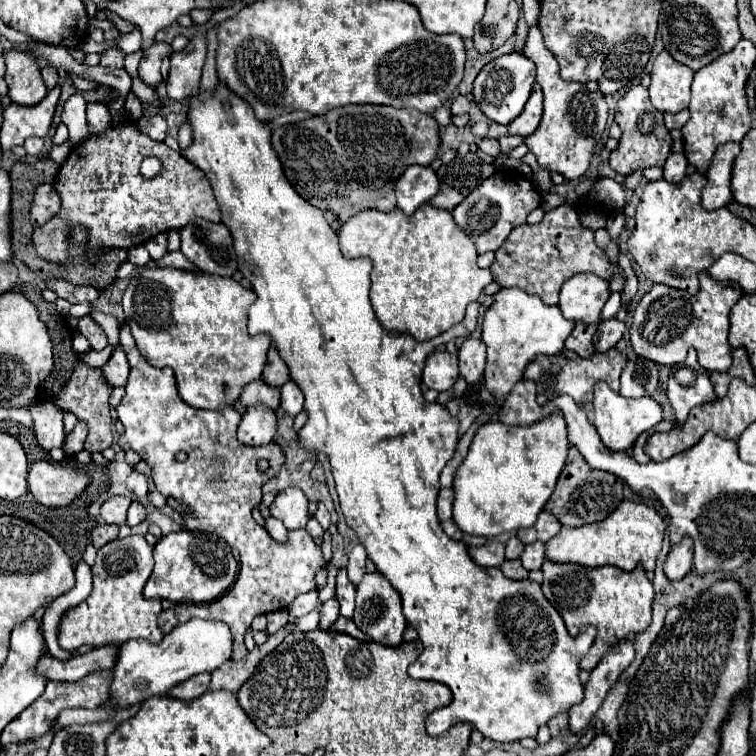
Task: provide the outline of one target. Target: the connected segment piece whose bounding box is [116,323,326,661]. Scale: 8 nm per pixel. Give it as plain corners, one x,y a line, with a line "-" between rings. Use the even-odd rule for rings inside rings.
126,323
120,327
120,345
122,345
122,349
128,357
128,363
130,363
130,377
128,377
128,383
126,383
126,395
122,397
120,405
116,407
118,419
124,425
124,435
118,439
120,449
122,451
132,449
134,453
138,453
140,459
150,465
156,489
164,497
176,497
188,509
188,513
184,513
184,517
182,517
184,529
216,533
218,537
226,539
226,543
230,547
238,549
238,553
240,553
240,571
238,571
238,579
234,581
232,589
228,589
222,597
218,597
210,605
174,605
174,607
162,611
160,619
158,619
158,627
160,627
162,635
166,635
178,623
184,623
184,621
190,621
190,619
224,621
230,627
232,637
234,637
230,661
232,659
238,661
248,653
248,649
244,645
244,633
250,629
252,619
256,615
266,615
266,613
272,613
272,611
288,609
298,595
308,593
308,591
318,591
318,585
316,585
314,577
320,569
326,567
326,561
322,559
320,547
314,543
314,539
308,535
306,529
288,531
288,541
278,543
252,517
252,507
258,505
260,499
262,499
262,491
260,491
262,485
270,477
274,477
274,473
284,463
284,455
282,455
280,447
274,445
274,443
268,443
264,447
244,447
244,445
240,445
238,439
236,439
236,429
238,429
238,423
240,423
240,413
236,411
236,407
228,407
228,409
222,409
222,411
206,411
206,409
194,409
194,407
186,405
184,401
180,401
180,395
176,391
174,373
168,367
158,369
158,367
152,367
150,363
146,363
146,359
136,349
136,341
134,341
134,337
130,333
130,327
-
178,451
186,451
188,459
182,461
182,463
176,461
-
262,459
266,459
270,463
270,467
266,471
258,469
258,461
262,461

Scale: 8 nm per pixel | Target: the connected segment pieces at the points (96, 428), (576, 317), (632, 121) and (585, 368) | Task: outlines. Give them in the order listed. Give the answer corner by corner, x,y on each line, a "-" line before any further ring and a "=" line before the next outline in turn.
78,361
74,367
74,375
70,377
68,385
60,391
60,397
52,399
54,405
58,405
62,411
72,411
78,419
88,423
90,431
88,431
88,439
86,439
86,449
92,453
96,453
96,451
100,453
100,451
108,449
114,441
112,423
110,423
110,405
108,405
110,393
112,393
112,387
106,385
102,371
86,367
82,361
=
580,273
562,285
558,307
566,319
594,325
600,323
600,311
606,301
608,281
602,281
594,273
=
642,85
632,87
620,101
616,107
616,123
622,129
622,137
618,141
618,147
614,151
610,151
610,167
620,173
620,175
630,175
636,169
644,169
644,167
662,167
666,157
672,151
672,143
674,139
670,137
668,129
664,127
662,121
662,113
658,109
654,109
650,97
648,97
648,89
=
564,349
560,351
556,357
538,357
536,361
532,361
524,373
524,379
534,379
536,381
536,375
542,375
540,379
540,391
542,395
546,395
548,399
552,399
554,395
570,395
574,401
578,401
578,405
584,405
584,403
590,403
594,399
592,395
592,389
598,381
604,381
610,385
612,391
618,391
620,389
620,373
622,369
626,367
626,357
624,355
618,355
616,349
610,349
606,353
594,353
592,357
588,359
582,359
580,355

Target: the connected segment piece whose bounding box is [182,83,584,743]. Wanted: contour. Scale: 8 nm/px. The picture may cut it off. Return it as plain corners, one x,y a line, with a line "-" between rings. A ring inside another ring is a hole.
218,83
218,87
214,91
200,91
200,95
190,97
188,99
188,123
192,127
194,133
194,141
192,145
186,149
186,153
182,153
190,163
194,163
198,169
204,171
204,175
208,177
214,197
220,205
220,213
222,213
222,223
230,229
230,235
234,237
234,251
236,251
236,259
238,259
238,271
242,273
242,277
250,279
254,293
258,295
258,299
254,301
254,305
248,309
248,333
256,337
256,333
266,333
272,339
272,345
278,349
280,357
284,359
284,363
290,369
290,379
302,389
304,397
306,397
306,415
308,421
306,425
300,429
298,433
298,441
300,447
306,451
314,451
314,453
324,453
332,465
332,477
336,481
336,491
340,497
340,507
346,519
346,525
350,529
356,531
360,543
366,547
368,559
376,565
376,569
390,581
390,585
400,593
402,597
402,605
404,605
404,615
408,619
408,625
414,627
416,631
420,631
420,641
424,645
420,657
408,667
408,675
412,679
432,679
438,683
444,683
446,687
450,687
452,691
452,703
448,707
436,709
428,715
426,719
426,731
432,737
442,735
444,731
448,731
452,725
466,721
470,723
474,729
478,729
484,737
492,739
492,741
520,741
524,737
536,737
538,729
548,723
554,715
568,711
572,705
582,701
582,685
578,681
578,657
576,657
576,649
574,649
574,637
568,635
562,617
558,615
558,611
550,605
550,601
544,597
540,585
536,581
524,579
524,581
512,581
506,579
502,575
502,571
498,567
490,567
490,569
482,569
480,565
476,565
468,551
466,545
462,541
454,541
450,539
442,527
440,521
436,517
436,495
438,495
438,475
444,469
444,465
448,463
448,459
454,453
456,441
458,441
458,427
460,421
456,417
452,417
446,409
446,405
440,403
428,403
422,395
420,389
420,375
422,375
422,367
426,357
438,347
438,345
446,345
448,341
452,341
454,337
468,337
478,321
478,309
480,303
474,301
468,305
466,309
466,317
462,323
458,323
456,327
452,327
450,331
418,343
412,337
408,337
406,333
388,333
376,319
372,305
370,305
370,269
372,269
372,261
370,259
346,259
340,253
338,247
338,235
336,231
326,223
324,215
320,209
312,207
308,201
304,201
302,197
298,197
298,193
292,189
292,185
286,181
284,173
282,173
282,165
278,161
278,155
274,153
274,147
270,145
270,137
272,137
272,129
258,121
254,117
254,111
250,109
250,105
246,105
242,101
242,97
238,97
236,93
230,93
230,89
226,89
226,85

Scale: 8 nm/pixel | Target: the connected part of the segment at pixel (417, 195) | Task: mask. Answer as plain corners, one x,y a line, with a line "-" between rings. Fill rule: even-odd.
410,165
396,183
398,209
412,215
422,203
428,203
438,193
438,177
430,167

